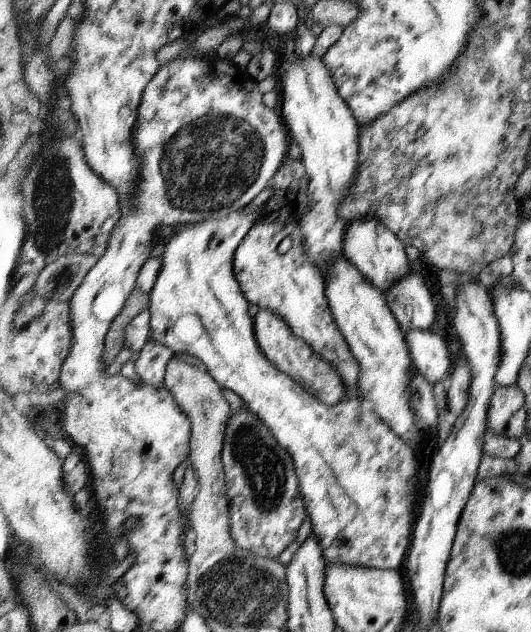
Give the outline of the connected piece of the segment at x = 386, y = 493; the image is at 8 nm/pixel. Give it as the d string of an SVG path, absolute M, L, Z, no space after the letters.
M261 207L253 213L243 215L241 212L232 212L224 219L211 219L200 222L199 224L189 225L185 228L180 228L169 236L166 240L161 235L159 229L156 238L160 239L165 247L165 253L162 255L164 260L163 272L160 274L160 279L156 282L153 293L151 294L151 312L153 315L151 339L160 343L169 345L177 354L187 353L195 355L201 361L209 372L214 376L214 379L226 389L234 391L238 394L246 405L246 409L260 418L260 421L271 430L276 441L280 446L283 446L295 464L295 469L298 471L299 488L303 492L304 501L307 502L308 513L311 513L311 528L317 535L318 543L322 548L326 565L344 564L347 566L360 566L363 568L376 568L379 570L396 570L402 565L404 557L406 557L406 549L410 543L410 531L412 531L412 501L414 501L414 483L416 483L416 461L412 455L412 449L396 432L389 426L370 406L364 404L359 397L342 400L336 405L327 406L320 403L316 398L307 392L301 385L298 385L295 380L287 375L284 375L275 365L264 357L263 350L259 348L259 344L255 338L254 318L248 314L249 301L244 297L243 290L240 289L238 279L234 272L234 257L238 251L239 245L243 241L243 237L260 221Z

